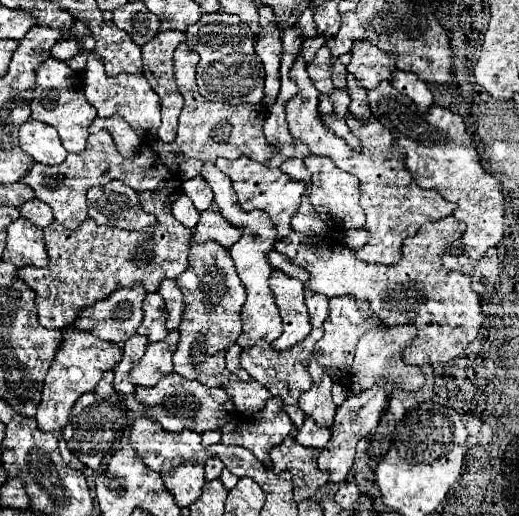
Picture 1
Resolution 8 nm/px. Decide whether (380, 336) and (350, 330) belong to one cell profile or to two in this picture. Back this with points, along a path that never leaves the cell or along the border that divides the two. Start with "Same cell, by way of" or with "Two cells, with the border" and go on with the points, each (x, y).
Two cells, with the border (345, 381), (349, 368), (352, 367), (356, 345), (360, 337), (368, 329), (372, 329), (372, 327), (384, 326)

